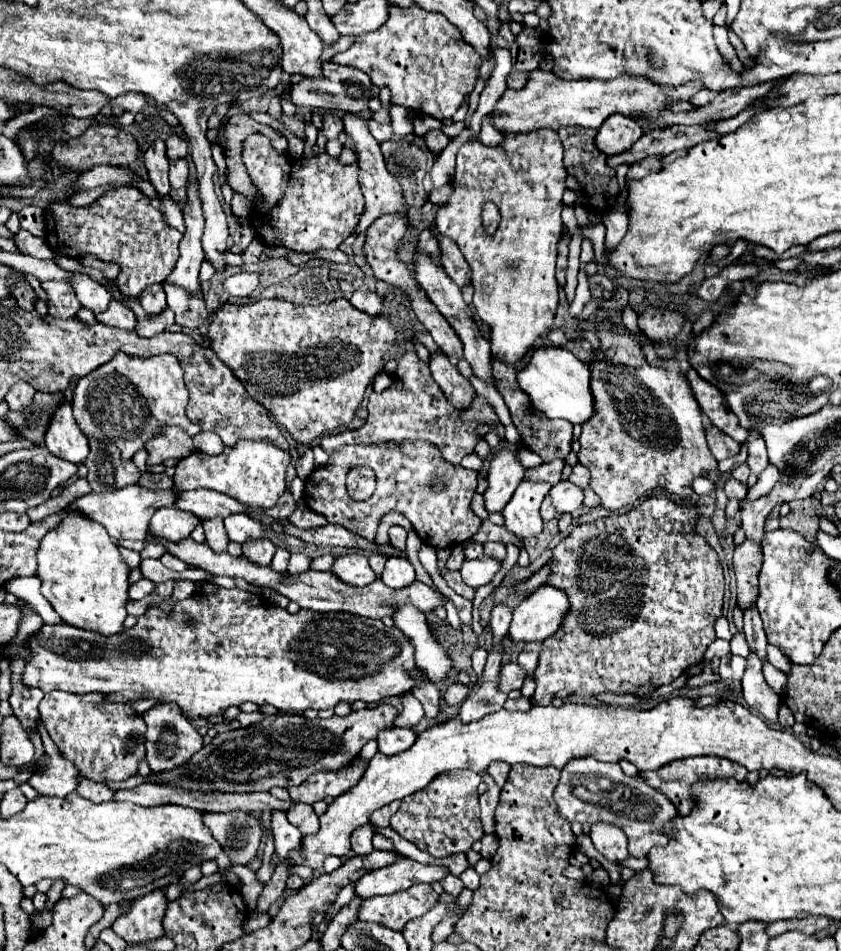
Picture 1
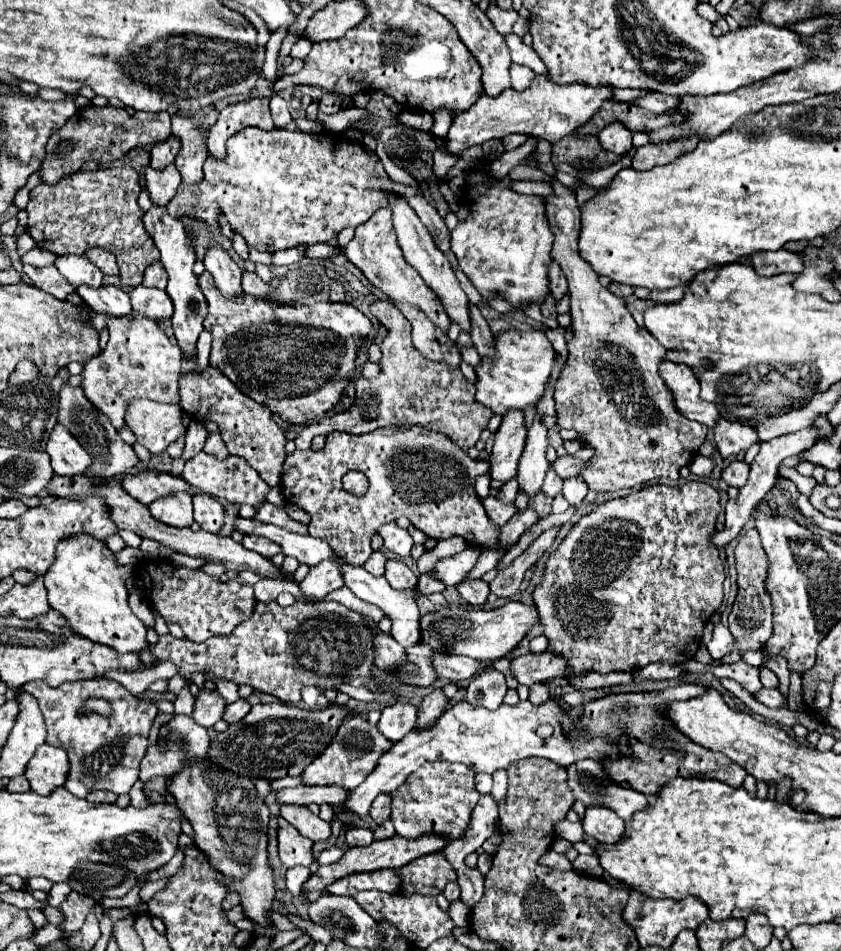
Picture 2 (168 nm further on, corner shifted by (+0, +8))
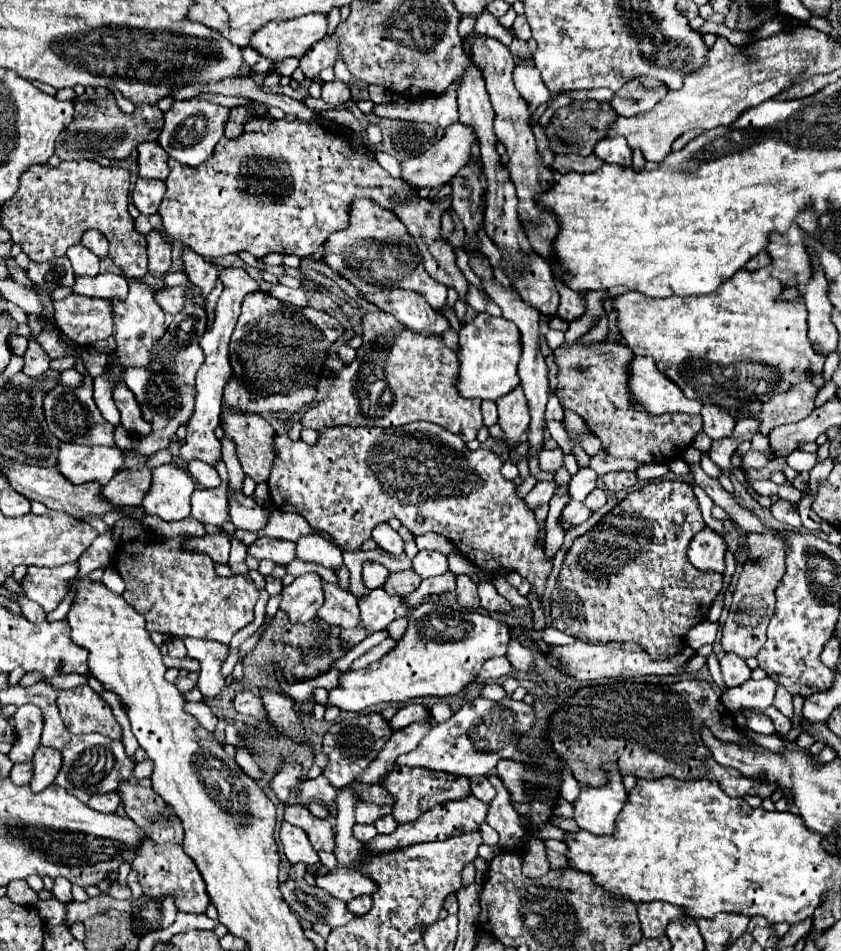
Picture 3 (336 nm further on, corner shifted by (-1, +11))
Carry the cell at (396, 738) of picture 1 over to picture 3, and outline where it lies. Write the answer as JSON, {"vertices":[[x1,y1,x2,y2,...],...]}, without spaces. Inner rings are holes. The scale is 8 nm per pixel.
{"vertices":[[408,704,408,706,400,708,400,710,394,714,394,718,390,720,390,728,392,728,392,730,406,728,406,726,412,724,412,722,424,720,424,716,426,716,426,708,424,708,422,704]]}

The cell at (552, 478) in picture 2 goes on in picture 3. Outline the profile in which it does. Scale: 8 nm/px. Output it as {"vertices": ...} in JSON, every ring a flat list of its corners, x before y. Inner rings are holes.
{"vertices":[[556,448,556,450,542,450,538,460,540,460,540,470,546,472,546,474,554,474,560,466,562,466,562,450]]}

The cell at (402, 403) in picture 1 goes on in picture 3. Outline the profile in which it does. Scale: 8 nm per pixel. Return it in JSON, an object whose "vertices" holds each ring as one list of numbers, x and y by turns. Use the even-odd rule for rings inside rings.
{"vertices":[[368,312,364,316,364,344,358,348,358,358,336,372,336,380,332,382,332,390,324,400,320,400,316,406,312,406,300,420,302,428,312,430,324,430,332,426,378,426,378,428,396,428,408,422,416,420,428,420,436,422,448,432,460,436,464,442,476,440,478,430,484,426,482,422,482,400,468,400,460,396,456,388,456,376,458,376,458,356,448,350,442,342,442,338,416,338,408,328,404,328,392,314,386,312]]}

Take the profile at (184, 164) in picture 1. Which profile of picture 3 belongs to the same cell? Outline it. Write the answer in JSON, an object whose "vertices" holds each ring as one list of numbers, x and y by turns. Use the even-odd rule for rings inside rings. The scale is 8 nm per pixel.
{"vertices":[[138,178,132,192,132,202,140,210,140,214,156,214,164,194,166,194,166,182]]}

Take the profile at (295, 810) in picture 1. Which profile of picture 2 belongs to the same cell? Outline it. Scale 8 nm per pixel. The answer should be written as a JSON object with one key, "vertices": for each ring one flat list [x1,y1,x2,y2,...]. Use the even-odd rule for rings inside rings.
{"vertices":[[283,805,281,817,311,841,325,841,331,837,331,825,303,805]]}

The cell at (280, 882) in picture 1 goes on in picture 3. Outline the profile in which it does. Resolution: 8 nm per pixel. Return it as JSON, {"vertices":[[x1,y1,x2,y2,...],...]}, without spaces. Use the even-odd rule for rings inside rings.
{"vertices":[[282,822,280,842,282,842,284,854,290,860,290,864,304,862,306,866,314,866,316,862,320,862,316,850,312,848,312,844,308,840,308,834,302,828,296,828,296,826,288,824,288,822]]}

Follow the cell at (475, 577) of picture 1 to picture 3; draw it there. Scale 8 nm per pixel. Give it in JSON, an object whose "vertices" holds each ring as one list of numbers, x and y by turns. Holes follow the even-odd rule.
{"vertices":[[422,550,416,554,416,558,412,560,412,568,416,574,420,574,422,578,430,578,430,576,440,576,448,572,448,558,440,552,428,552]]}

